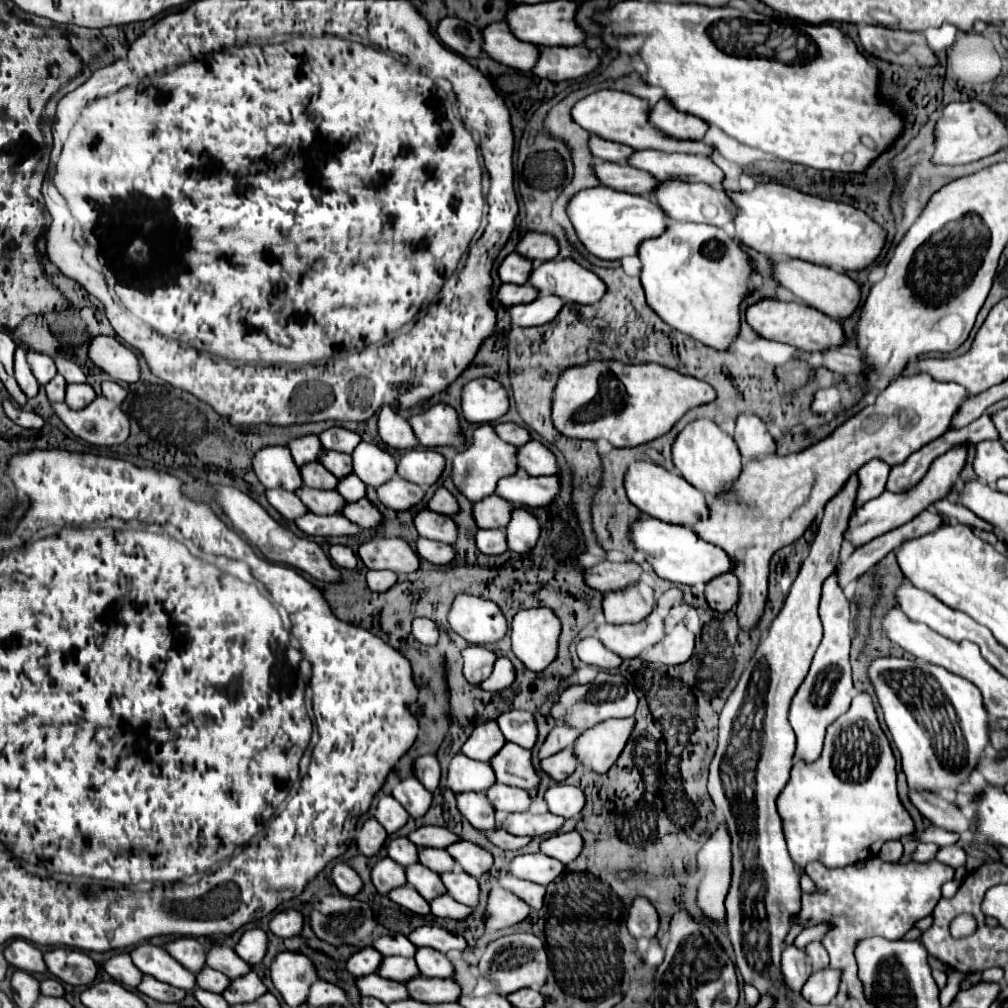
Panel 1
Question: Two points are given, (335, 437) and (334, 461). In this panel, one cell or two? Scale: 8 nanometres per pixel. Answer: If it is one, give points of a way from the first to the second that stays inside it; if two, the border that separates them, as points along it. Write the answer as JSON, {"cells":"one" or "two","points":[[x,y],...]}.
{"cells":"two","points":[[325,451],[336,451],[351,455]]}

